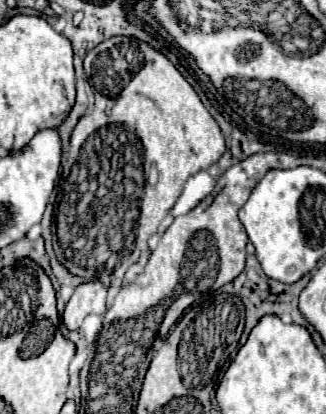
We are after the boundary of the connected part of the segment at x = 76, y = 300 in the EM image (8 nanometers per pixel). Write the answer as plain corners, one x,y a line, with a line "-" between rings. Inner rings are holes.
99,281
81,283
65,305
65,311
63,311
65,327
79,329
83,319
89,313
105,313
107,311
105,297
107,297
107,287
103,283
99,283

